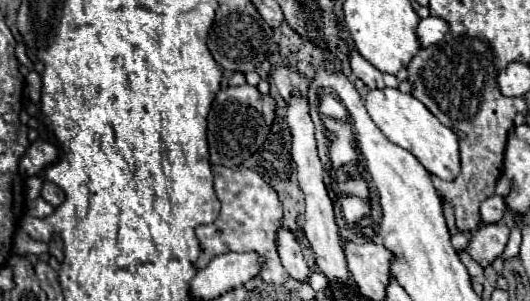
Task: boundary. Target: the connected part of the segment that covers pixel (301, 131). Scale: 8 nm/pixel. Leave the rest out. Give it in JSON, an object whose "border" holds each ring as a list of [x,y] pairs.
{"border":[[[294,92],[292,98],[288,100],[288,112],[286,112],[286,122],[292,132],[292,148],[290,156],[296,162],[296,172],[298,172],[298,182],[300,190],[306,196],[306,222],[304,222],[304,234],[308,242],[314,248],[316,254],[316,264],[320,272],[330,280],[330,282],[346,282],[348,280],[348,268],[346,268],[346,256],[340,246],[340,234],[338,226],[334,222],[334,206],[332,200],[326,192],[324,186],[324,168],[316,152],[316,140],[314,140],[314,122],[308,114],[308,100],[300,92]]]}

